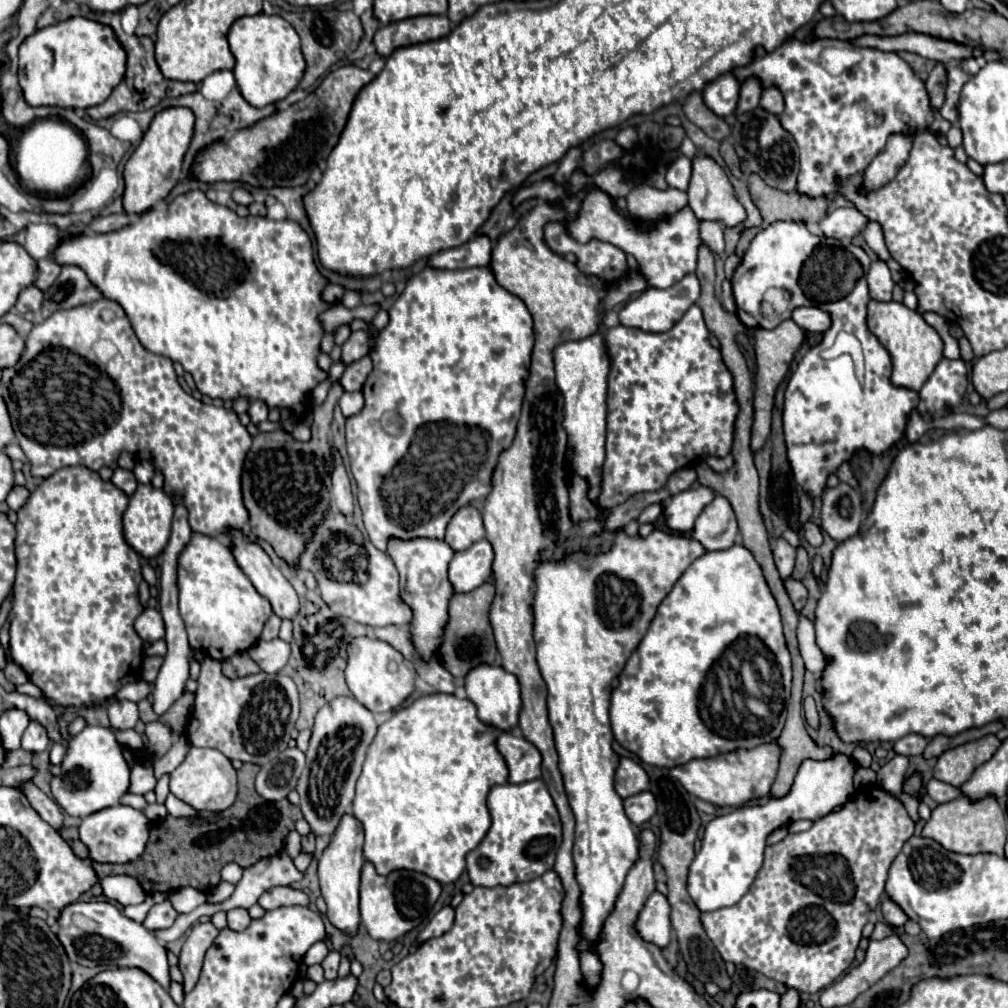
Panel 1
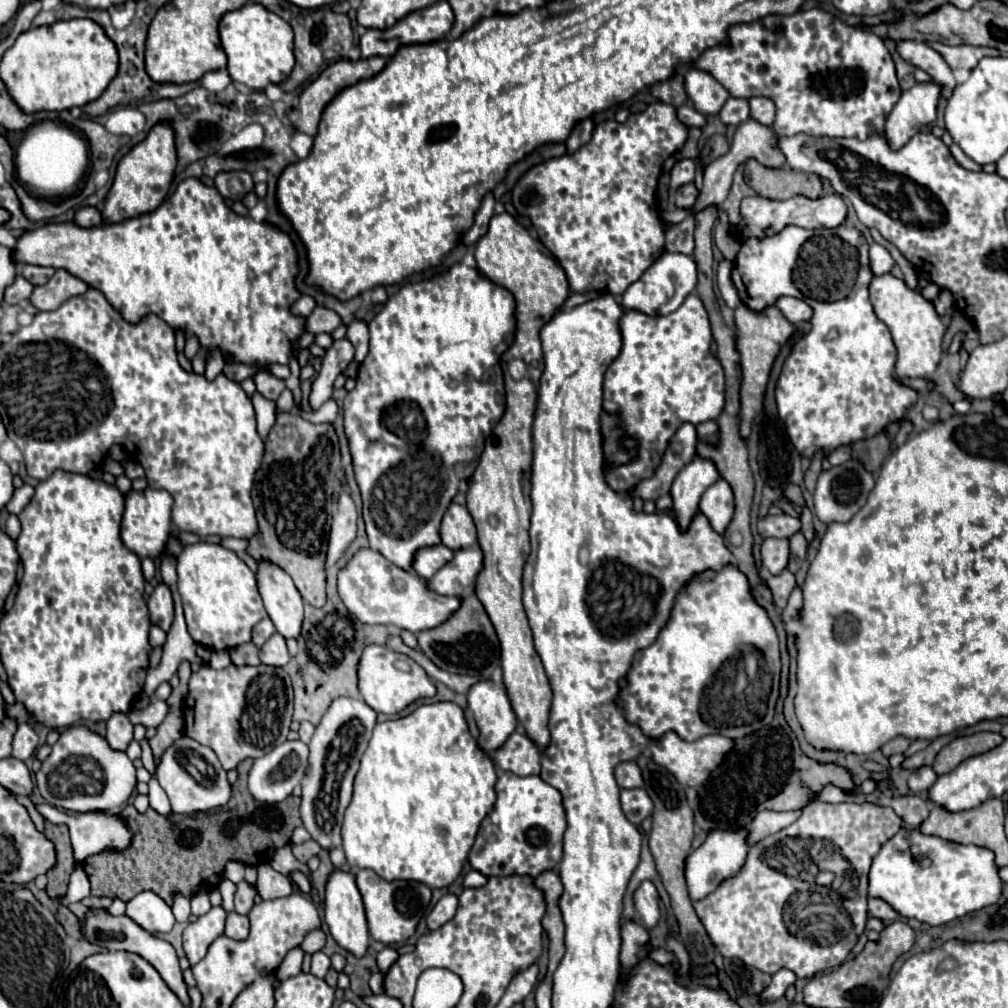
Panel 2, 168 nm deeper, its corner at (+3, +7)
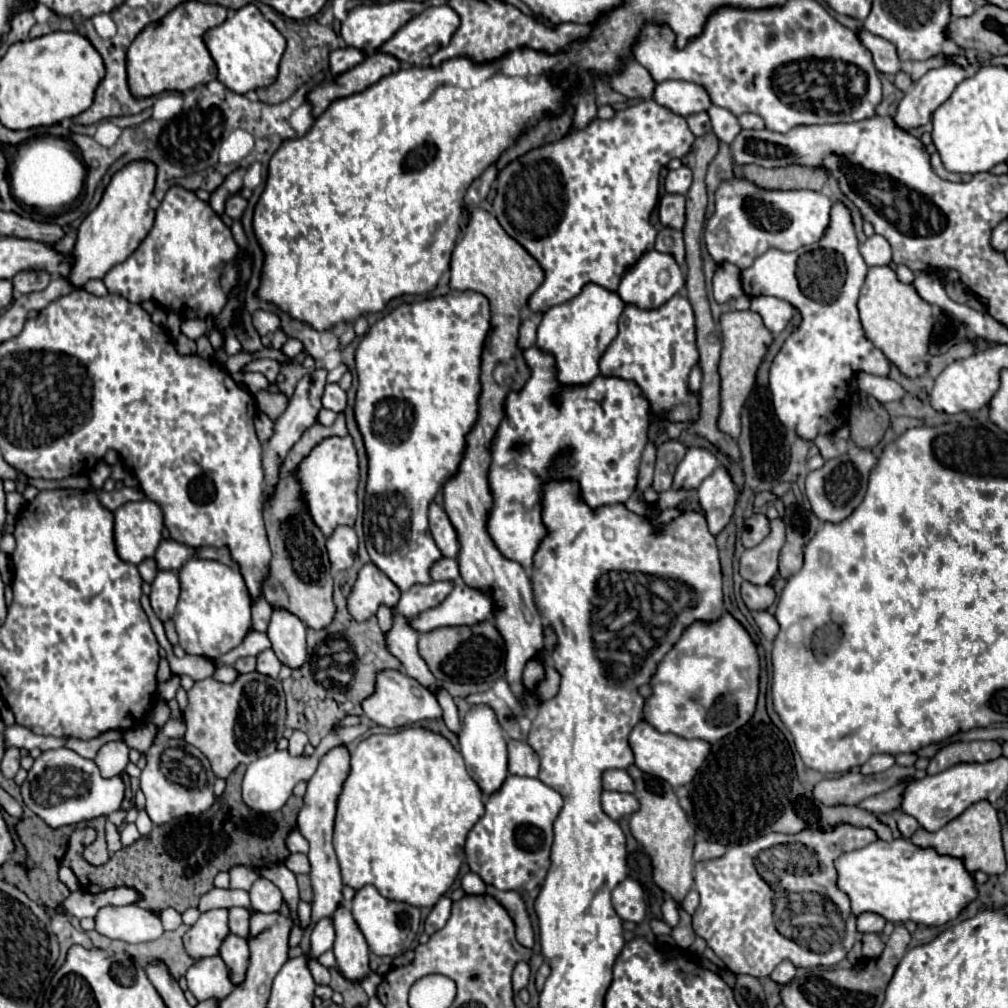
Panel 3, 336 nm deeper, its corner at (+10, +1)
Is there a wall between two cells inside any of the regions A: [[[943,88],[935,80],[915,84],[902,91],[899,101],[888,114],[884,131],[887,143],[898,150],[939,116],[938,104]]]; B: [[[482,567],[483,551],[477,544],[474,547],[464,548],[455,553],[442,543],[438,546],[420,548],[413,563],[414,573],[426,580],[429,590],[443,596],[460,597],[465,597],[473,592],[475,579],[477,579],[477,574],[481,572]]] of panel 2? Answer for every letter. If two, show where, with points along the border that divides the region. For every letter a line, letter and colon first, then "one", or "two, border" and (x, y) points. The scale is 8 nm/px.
A: one
B: two, border (454, 553), (451, 559), (426, 580)

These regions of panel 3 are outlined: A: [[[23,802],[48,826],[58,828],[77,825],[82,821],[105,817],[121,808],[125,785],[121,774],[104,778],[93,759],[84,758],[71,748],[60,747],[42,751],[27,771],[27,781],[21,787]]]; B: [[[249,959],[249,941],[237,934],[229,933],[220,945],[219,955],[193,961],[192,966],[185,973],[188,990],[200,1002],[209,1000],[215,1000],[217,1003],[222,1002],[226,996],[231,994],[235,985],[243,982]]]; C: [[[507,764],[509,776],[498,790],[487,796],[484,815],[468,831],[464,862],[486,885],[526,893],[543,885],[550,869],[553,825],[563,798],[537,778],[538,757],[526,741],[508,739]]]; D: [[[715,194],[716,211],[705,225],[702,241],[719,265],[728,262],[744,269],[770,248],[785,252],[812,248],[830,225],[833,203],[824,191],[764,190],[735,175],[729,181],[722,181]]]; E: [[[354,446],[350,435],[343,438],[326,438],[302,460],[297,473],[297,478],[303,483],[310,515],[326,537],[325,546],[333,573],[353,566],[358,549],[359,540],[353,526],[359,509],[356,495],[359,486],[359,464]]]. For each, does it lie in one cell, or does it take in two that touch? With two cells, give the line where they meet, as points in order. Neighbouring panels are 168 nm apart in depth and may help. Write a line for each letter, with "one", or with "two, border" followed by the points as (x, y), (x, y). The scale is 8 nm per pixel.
A: one
B: two, border (219, 955), (231, 974), (231, 980), (235, 984)
C: two, border (509, 775), (523, 776), (536, 777)
D: one
E: two, border (352, 527), (346, 524), (339, 524), (326, 537)

